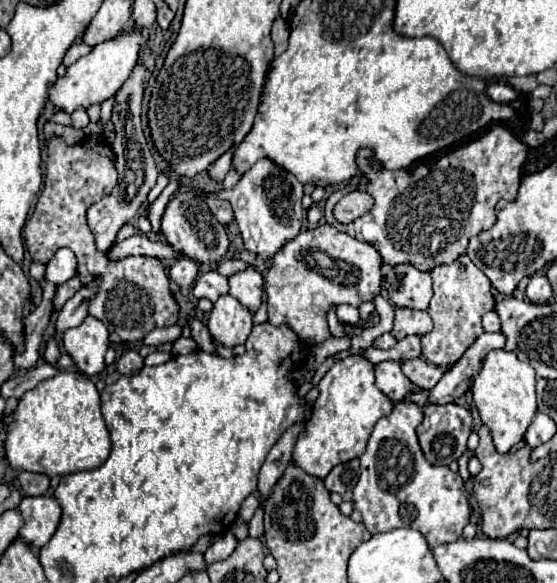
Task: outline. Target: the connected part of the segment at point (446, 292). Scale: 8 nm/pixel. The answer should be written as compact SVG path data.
M460 255L450 265L436 265L430 271L430 277L434 283L434 297L428 305L428 313L434 321L434 327L430 333L420 337L422 355L428 363L450 369L466 353L466 349L476 341L476 337L484 333L482 315L494 309L496 299L492 295L492 283L470 261L468 255Z

